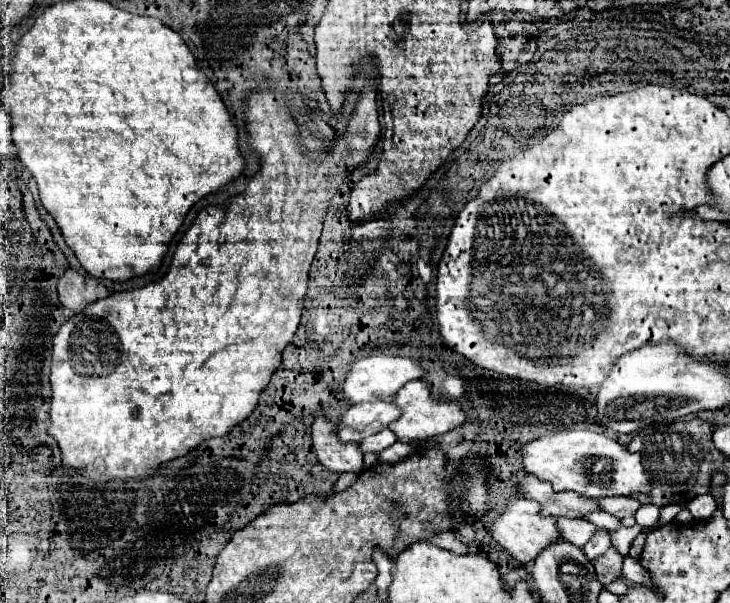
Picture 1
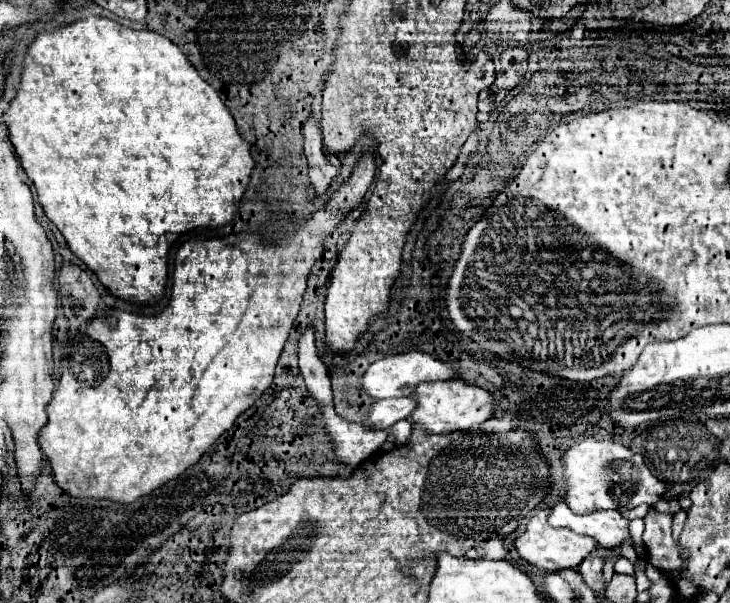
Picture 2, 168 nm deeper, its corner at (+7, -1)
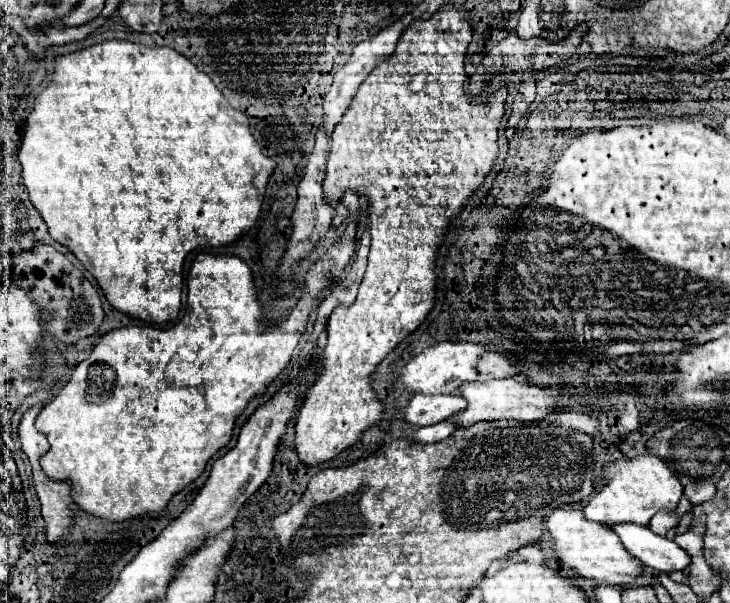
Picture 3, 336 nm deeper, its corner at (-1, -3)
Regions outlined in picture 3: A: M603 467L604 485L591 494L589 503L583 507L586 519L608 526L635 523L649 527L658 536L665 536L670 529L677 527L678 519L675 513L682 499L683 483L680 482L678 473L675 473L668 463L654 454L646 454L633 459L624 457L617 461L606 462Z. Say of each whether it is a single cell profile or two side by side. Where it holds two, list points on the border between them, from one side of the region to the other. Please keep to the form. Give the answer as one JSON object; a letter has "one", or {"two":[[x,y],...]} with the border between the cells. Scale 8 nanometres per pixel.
{"A":{"two":[[674,514],[660,510],[650,520],[649,526]]}}

